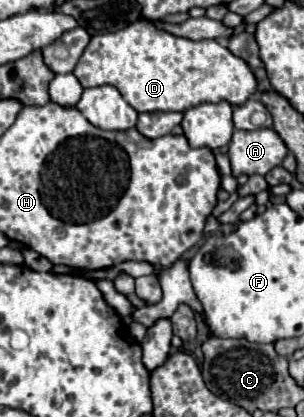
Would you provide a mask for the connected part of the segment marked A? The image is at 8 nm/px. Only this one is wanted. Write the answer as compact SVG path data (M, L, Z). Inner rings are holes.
M258 128L258 130L234 130L228 158L232 176L264 176L272 168L280 166L284 156L288 154L284 142L272 128Z

